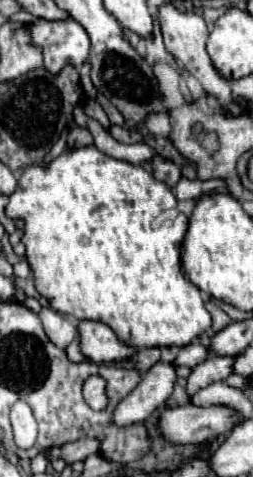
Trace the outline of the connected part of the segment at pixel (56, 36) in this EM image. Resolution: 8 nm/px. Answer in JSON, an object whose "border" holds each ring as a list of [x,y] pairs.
{"border":[[[37,19],[31,25],[33,43],[43,47],[45,69],[57,73],[63,65],[81,67],[89,57],[89,37],[77,21]]]}

